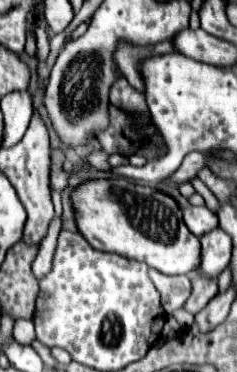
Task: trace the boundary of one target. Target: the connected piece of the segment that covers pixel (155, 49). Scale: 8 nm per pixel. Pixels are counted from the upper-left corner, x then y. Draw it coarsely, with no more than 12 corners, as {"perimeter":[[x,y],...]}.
{"perimeter":[[172,42],[118,44],[116,62],[134,88],[144,92],[138,60],[176,52]]}

